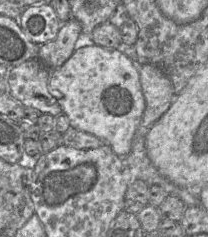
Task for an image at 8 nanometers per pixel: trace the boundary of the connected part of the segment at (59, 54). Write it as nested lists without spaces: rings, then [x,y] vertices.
[[[71,18],[64,21],[57,37],[39,46],[39,60],[49,69],[62,66],[75,51],[75,44],[82,32],[81,23]]]

